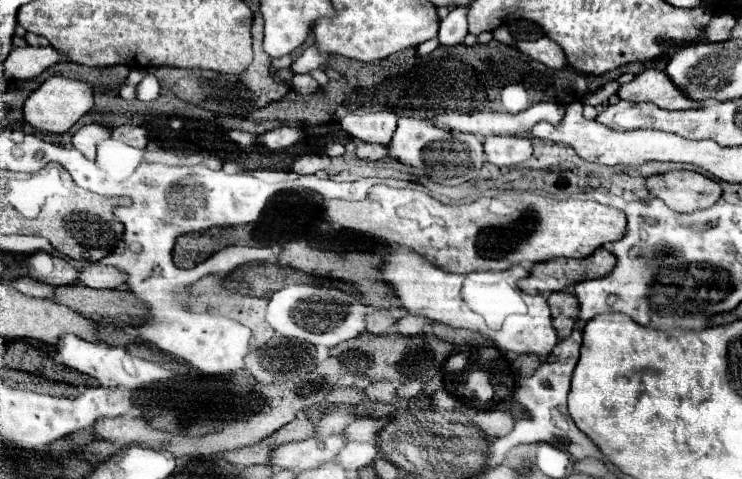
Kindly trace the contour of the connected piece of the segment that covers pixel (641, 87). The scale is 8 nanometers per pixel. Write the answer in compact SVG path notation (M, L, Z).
M652 68L638 74L632 82L620 86L618 98L630 102L654 102L664 110L690 110L698 106L686 98L662 70Z

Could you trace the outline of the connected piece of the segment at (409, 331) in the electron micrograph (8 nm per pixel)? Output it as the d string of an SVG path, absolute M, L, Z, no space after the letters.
M408 314L404 318L400 318L400 322L396 324L396 332L404 334L404 336L416 336L416 334L426 334L430 330L432 320L426 320L424 316L414 316Z

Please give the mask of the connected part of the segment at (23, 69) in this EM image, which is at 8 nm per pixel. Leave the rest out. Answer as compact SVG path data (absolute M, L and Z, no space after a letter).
M52 46L48 48L14 48L4 62L6 74L16 80L28 80L40 76L48 66L66 60L60 52L54 52Z

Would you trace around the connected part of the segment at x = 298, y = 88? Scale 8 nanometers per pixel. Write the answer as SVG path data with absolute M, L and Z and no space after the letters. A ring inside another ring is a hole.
M296 74L292 78L292 90L298 94L312 94L316 92L320 86L316 80L312 80L308 74Z

